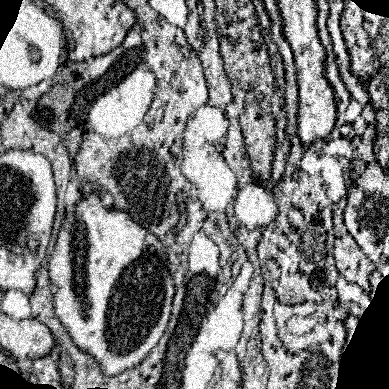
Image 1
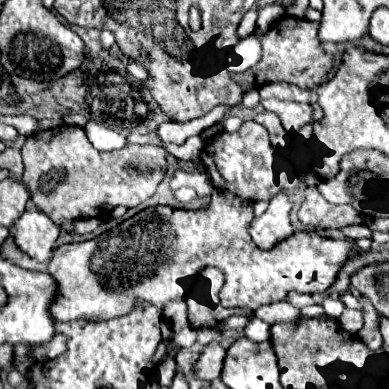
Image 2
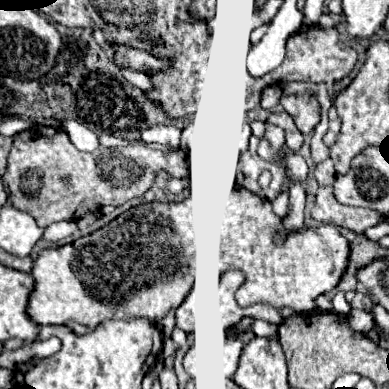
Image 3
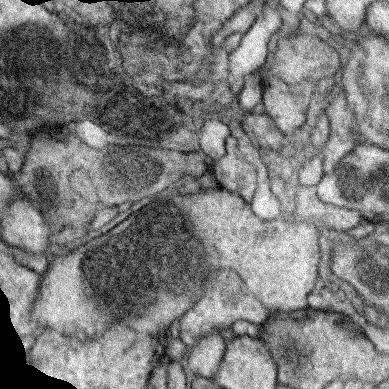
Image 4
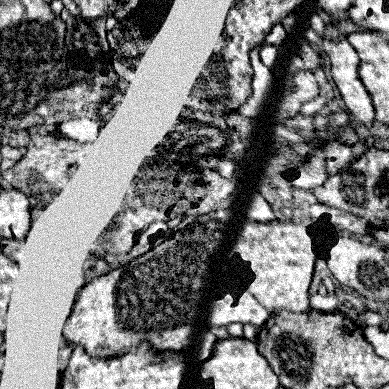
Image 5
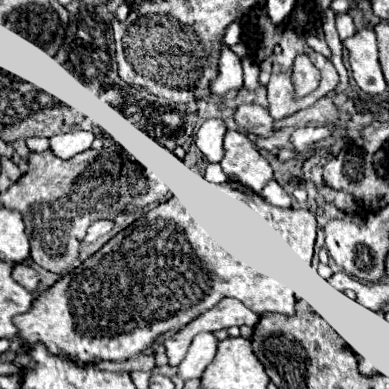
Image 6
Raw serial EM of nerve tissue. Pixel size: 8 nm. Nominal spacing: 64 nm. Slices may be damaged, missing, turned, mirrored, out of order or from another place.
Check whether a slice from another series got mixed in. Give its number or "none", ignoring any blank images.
1

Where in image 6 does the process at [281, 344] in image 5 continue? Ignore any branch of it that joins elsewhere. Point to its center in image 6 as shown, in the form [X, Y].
[307, 357]

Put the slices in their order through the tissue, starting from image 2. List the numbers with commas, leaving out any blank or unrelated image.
2, 3, 4, 5, 6

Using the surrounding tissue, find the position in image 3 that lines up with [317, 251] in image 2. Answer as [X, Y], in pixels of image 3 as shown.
[335, 251]

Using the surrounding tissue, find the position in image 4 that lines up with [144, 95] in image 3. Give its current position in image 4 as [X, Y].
[160, 95]

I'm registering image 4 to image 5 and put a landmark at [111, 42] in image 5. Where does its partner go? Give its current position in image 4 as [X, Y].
[116, 46]

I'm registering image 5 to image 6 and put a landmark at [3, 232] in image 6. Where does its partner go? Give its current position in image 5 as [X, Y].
[4, 205]

